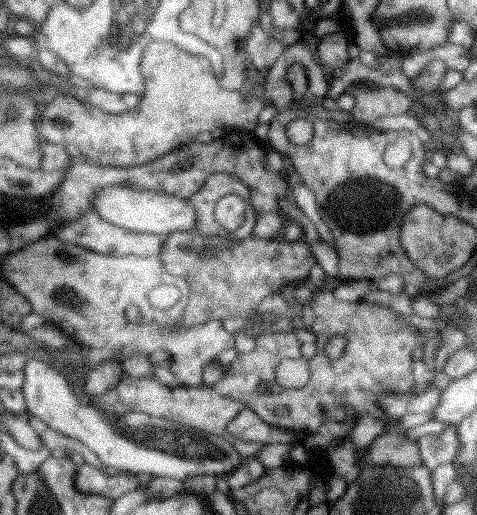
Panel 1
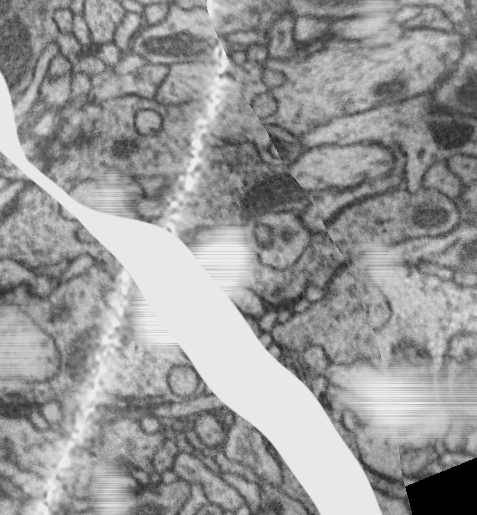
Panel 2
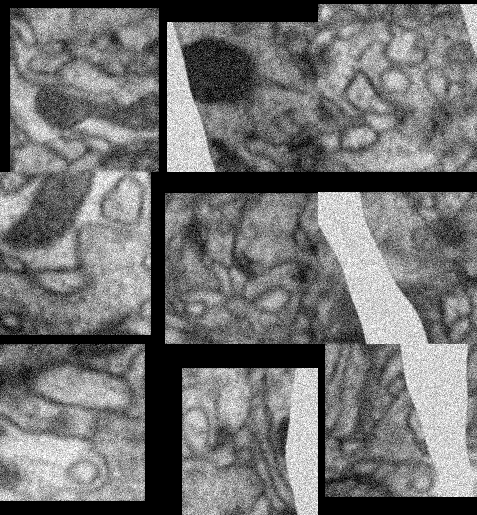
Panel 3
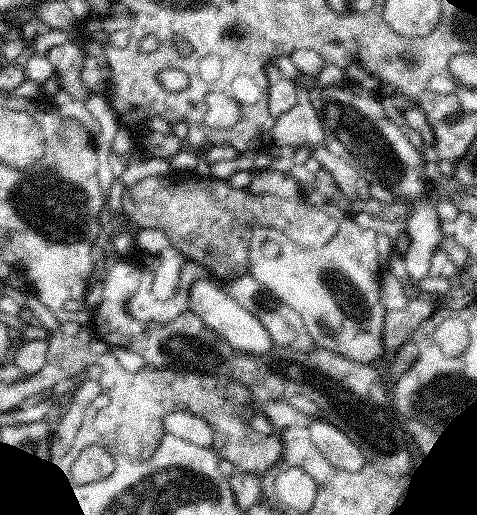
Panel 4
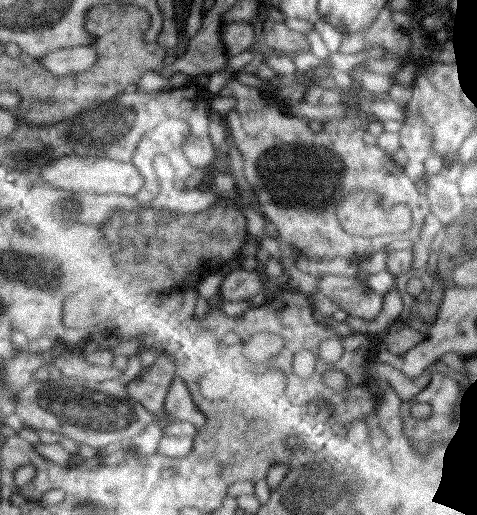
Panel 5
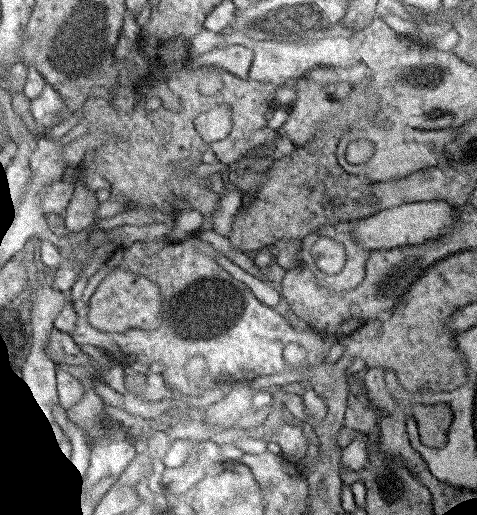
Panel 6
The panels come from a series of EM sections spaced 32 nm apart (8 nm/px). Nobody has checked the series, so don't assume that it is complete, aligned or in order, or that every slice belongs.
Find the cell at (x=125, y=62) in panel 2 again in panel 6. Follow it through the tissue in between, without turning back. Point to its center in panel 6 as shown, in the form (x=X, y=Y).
(x=277, y=62)

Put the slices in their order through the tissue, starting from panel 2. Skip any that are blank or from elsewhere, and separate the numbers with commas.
2, 1, 6, 3, 4, 5

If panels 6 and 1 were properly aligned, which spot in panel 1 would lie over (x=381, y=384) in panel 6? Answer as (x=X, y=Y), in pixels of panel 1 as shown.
(x=231, y=72)

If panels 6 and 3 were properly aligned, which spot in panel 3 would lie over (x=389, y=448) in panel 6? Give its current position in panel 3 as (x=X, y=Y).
(x=367, y=355)

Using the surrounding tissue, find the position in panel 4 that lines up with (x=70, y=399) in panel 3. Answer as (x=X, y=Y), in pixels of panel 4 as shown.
(x=248, y=318)

